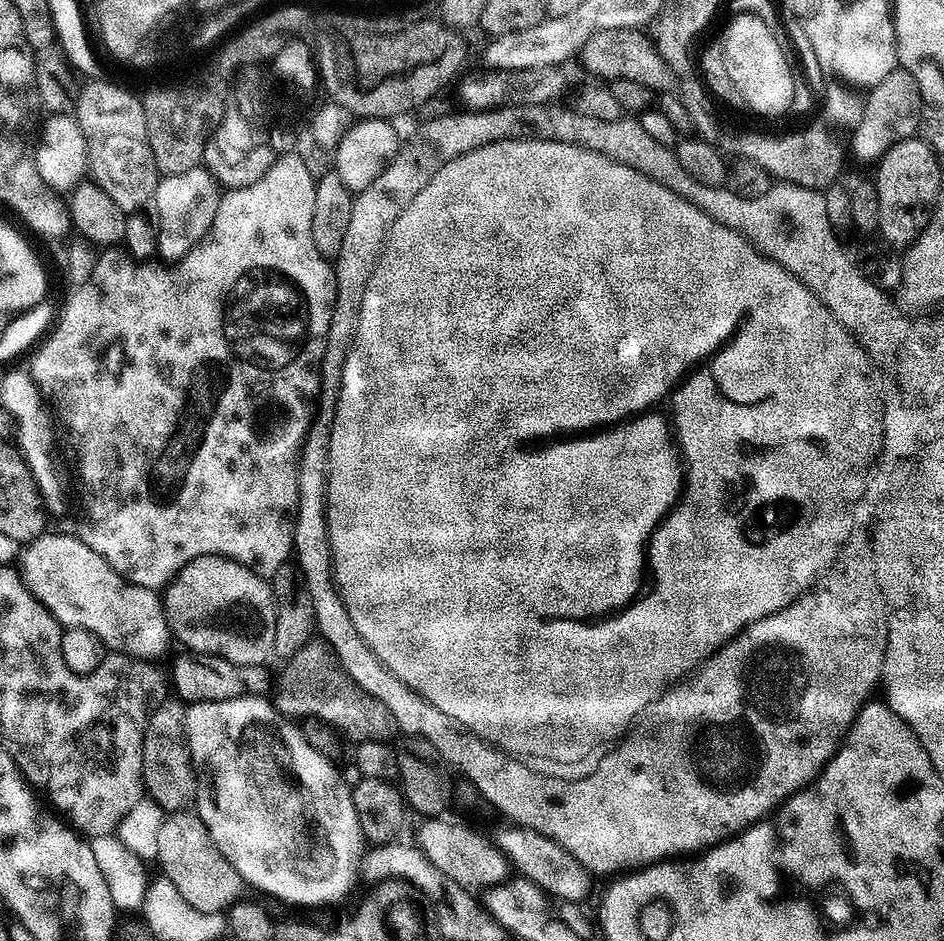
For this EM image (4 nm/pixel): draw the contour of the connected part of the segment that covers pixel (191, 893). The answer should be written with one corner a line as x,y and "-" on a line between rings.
179,810
179,812
165,815
162,827
158,830
158,854
157,863
160,864
163,877
169,879
180,892
180,896
200,913
223,913
229,905
238,900
244,890
241,876
226,858
222,858
221,852
214,846
205,823
194,810

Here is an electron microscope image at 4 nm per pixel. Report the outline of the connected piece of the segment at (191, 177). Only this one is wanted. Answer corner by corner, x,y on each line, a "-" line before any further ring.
204,166
186,170
182,174
161,177
152,199
156,208
156,248
157,255
167,263
175,264
197,247
207,236
214,216
218,212
218,202
222,192
217,180

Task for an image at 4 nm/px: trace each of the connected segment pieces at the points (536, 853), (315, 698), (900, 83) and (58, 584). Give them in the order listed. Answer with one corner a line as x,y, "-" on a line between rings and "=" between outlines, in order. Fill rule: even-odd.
515,822
505,823
505,828
500,828
494,835
494,843
500,853
508,859
509,865
516,868
523,879
536,884
548,893
549,896
561,902
577,902
592,886
593,877
587,868
584,868
574,854
567,852
558,842
546,838
541,832
533,828
523,828
-
592,879
592,880
591,880
=
323,642
308,643
292,657
285,659
284,669
274,680
274,703
276,711
297,721
320,720
330,725
345,741
352,740
353,745
362,742
395,741
400,727
394,722
394,714
378,702
336,661
332,649
-
297,716
297,717
296,717
-
348,739
348,740
347,740
=
897,67
896,71
886,74
882,82
873,84
866,96
862,118
854,125
856,134
852,144
857,158
879,161
886,150
890,150
890,146
913,139
920,130
921,107
922,97
918,82
905,68
=
50,532
31,541
18,560
18,571
32,597
64,628
90,630
104,643
105,649
113,653
147,661
156,658
152,656
162,655
168,648
170,633
161,597
153,589
132,584
119,576
108,565
106,558
102,558
102,554
94,554
94,550
90,550
90,546
86,546
79,535
59,536
56,532

